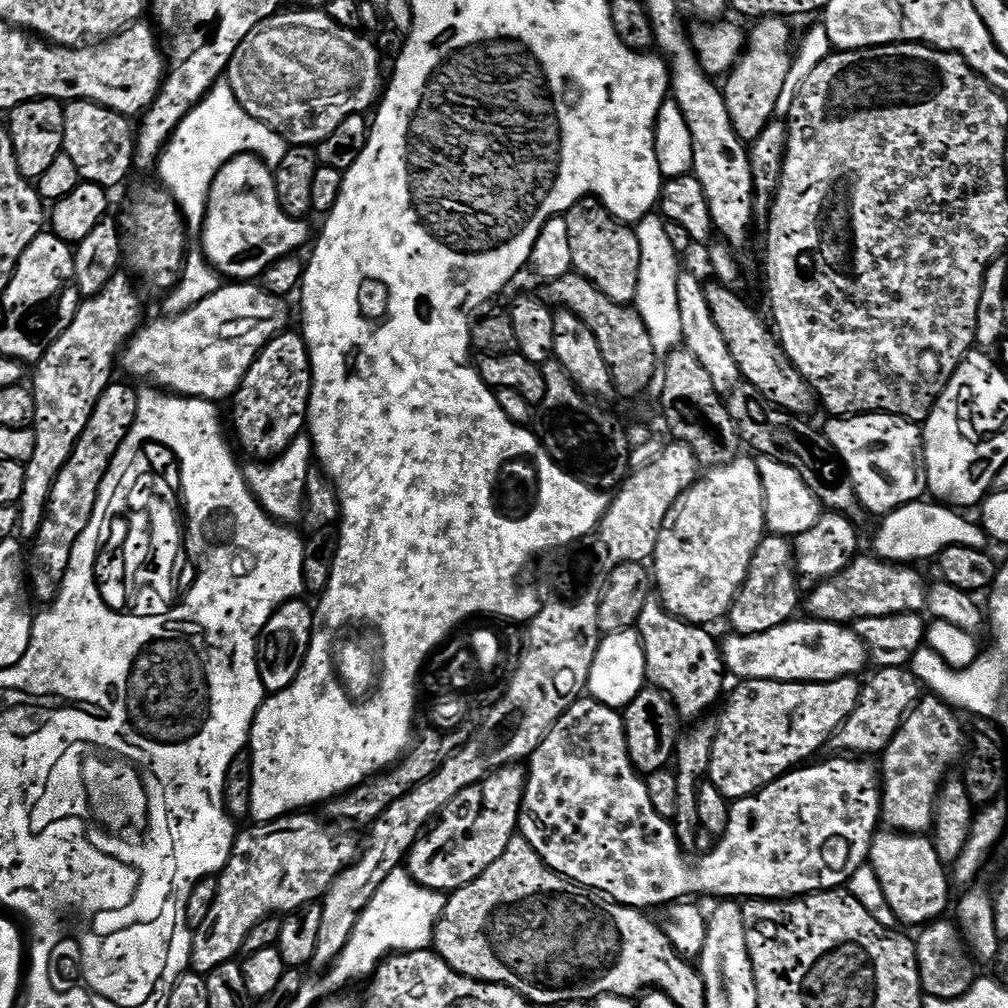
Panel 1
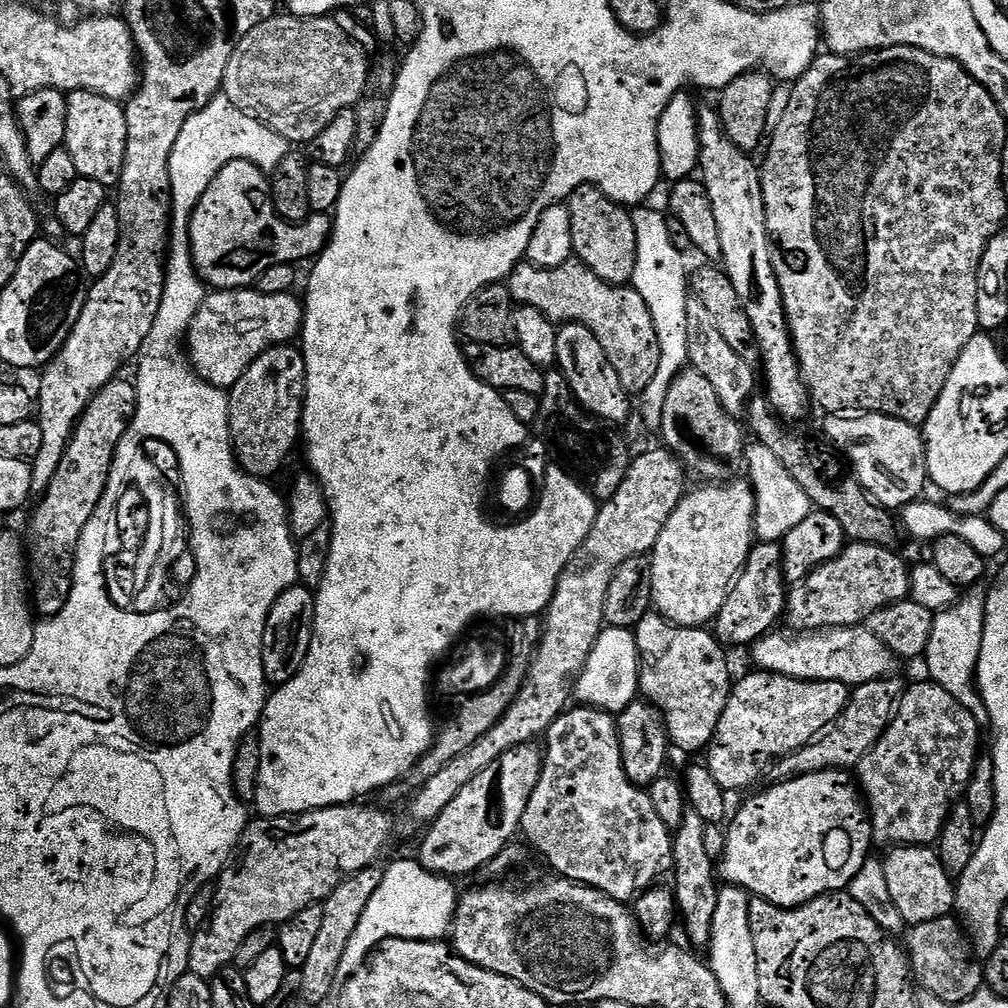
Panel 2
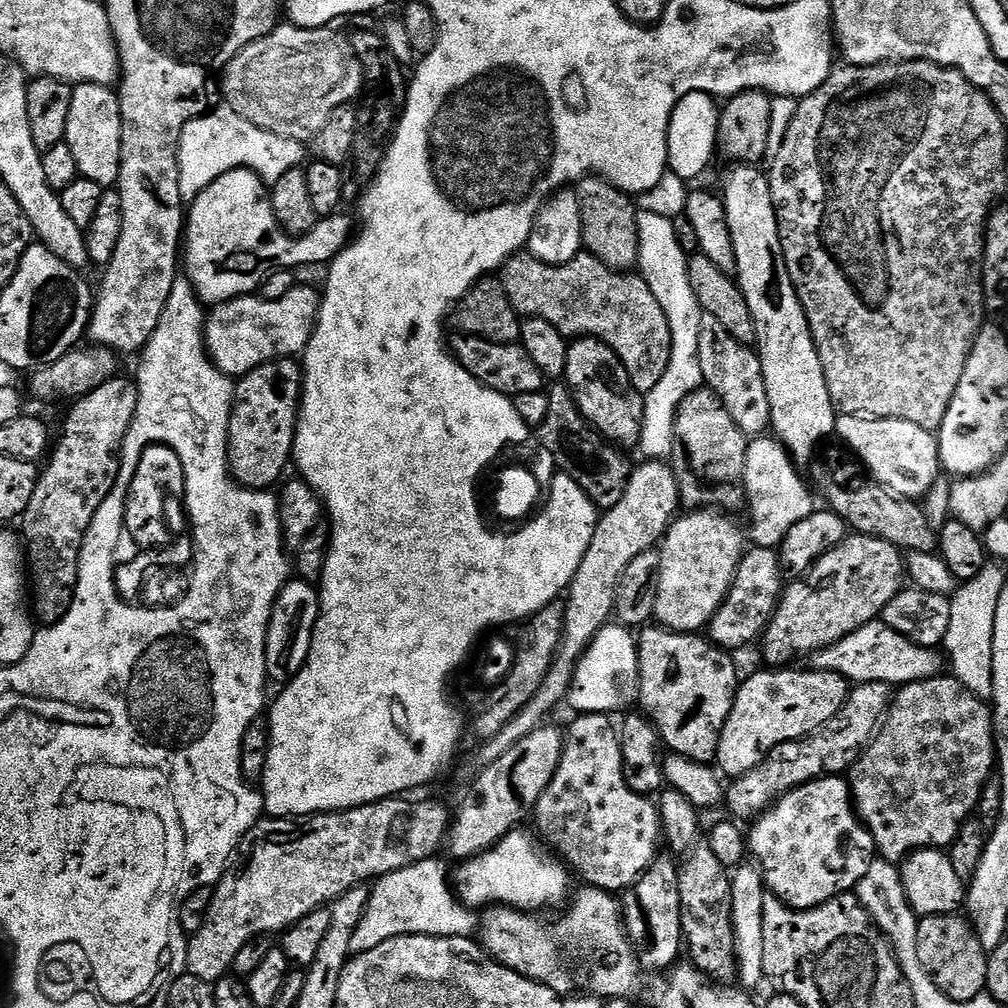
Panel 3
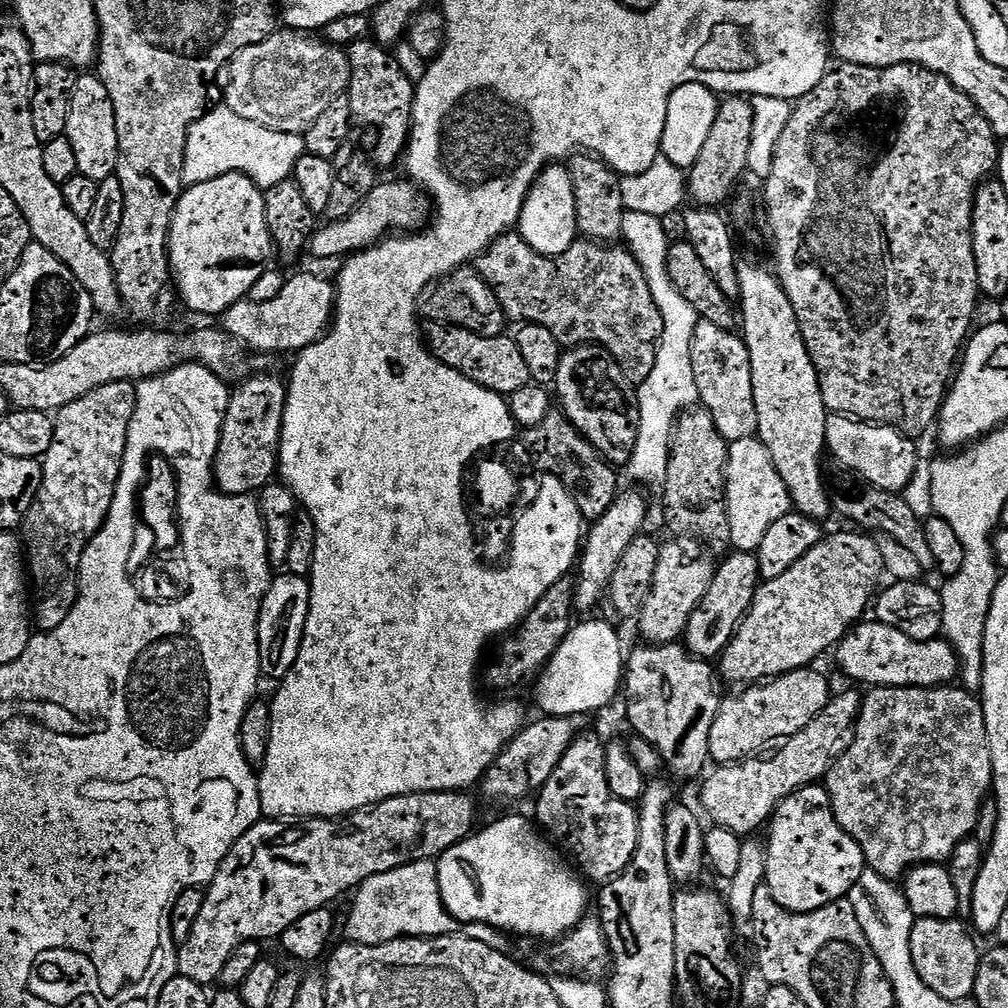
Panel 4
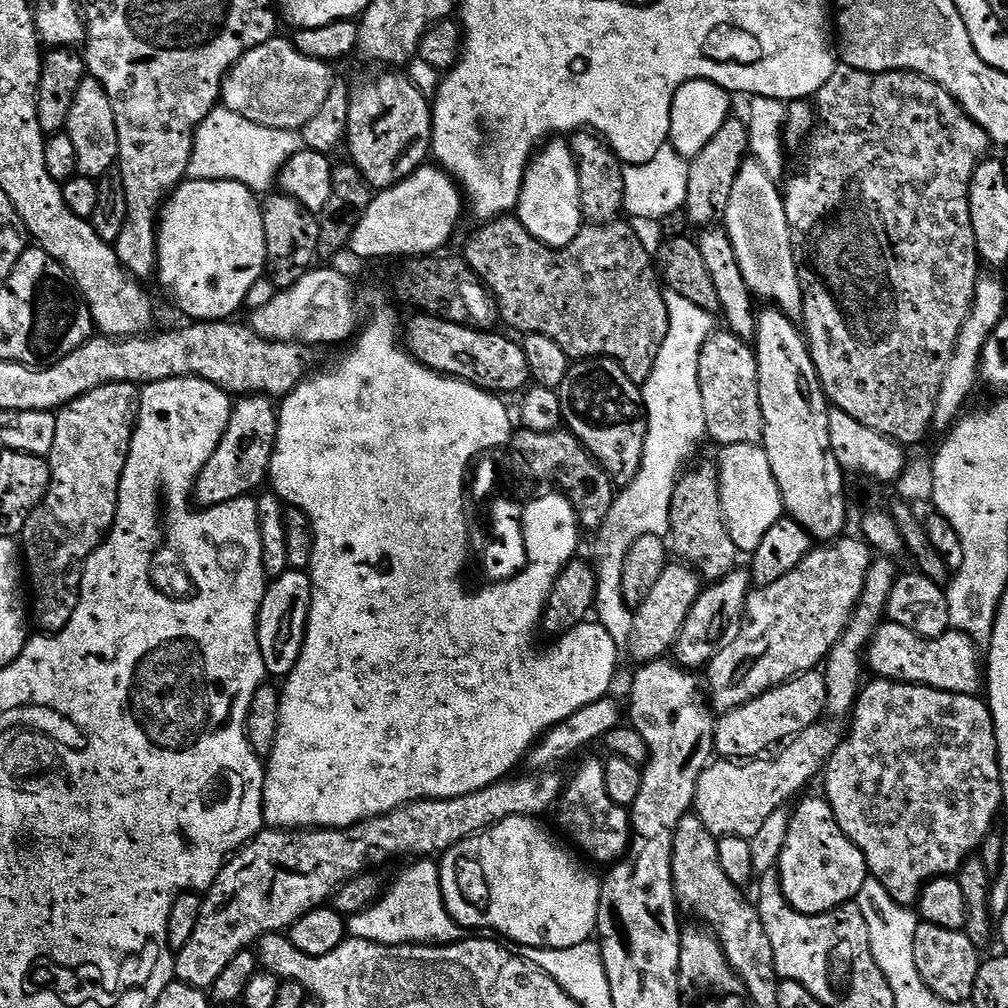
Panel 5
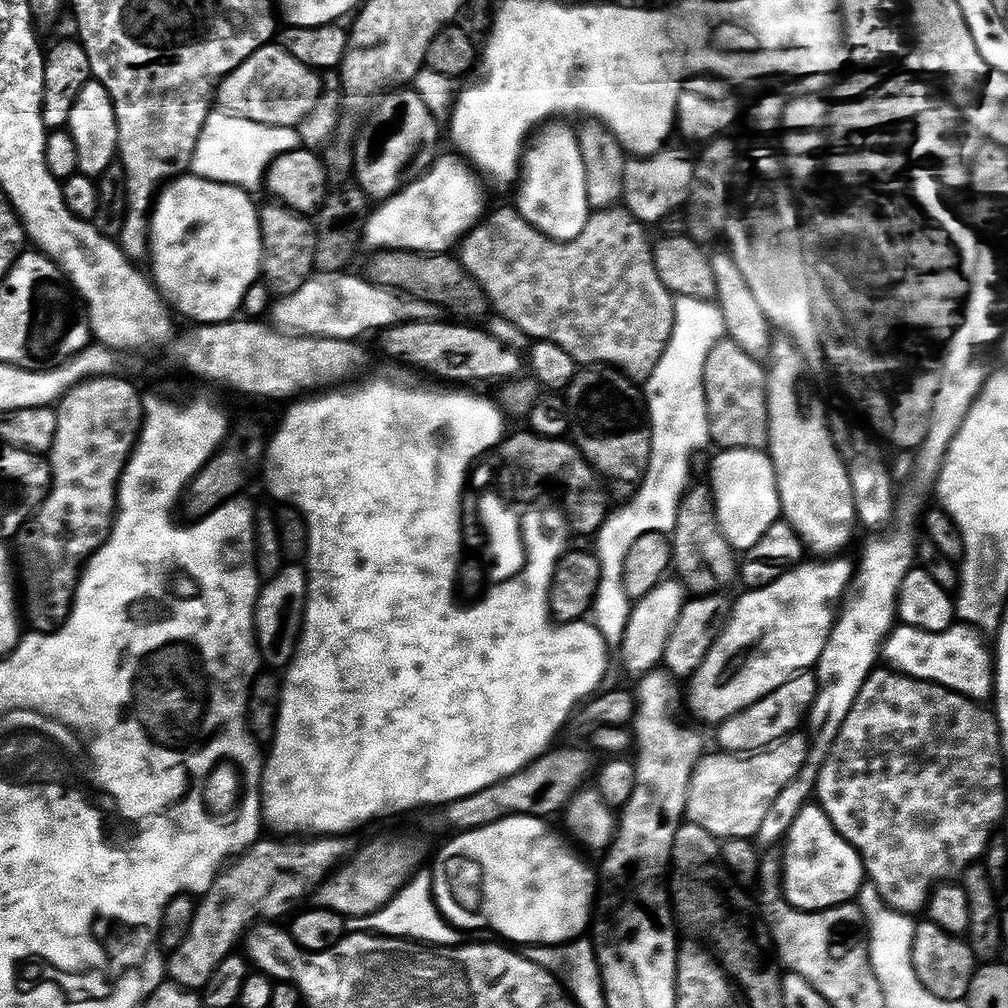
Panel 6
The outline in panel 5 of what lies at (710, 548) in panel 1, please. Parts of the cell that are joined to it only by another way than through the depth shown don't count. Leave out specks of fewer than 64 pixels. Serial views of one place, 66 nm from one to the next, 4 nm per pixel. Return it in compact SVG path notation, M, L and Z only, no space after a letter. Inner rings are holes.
M680 562L669 563L662 578L650 590L646 602L635 609L632 617L632 629L626 651L636 659L637 665L649 664L651 660L667 657L673 651L676 638L690 612L690 606L699 598L702 591L702 581L691 568Z

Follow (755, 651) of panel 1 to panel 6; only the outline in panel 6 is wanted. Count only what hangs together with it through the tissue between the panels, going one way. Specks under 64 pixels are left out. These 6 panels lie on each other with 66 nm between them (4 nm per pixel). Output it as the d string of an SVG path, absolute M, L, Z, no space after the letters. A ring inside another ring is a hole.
M957 622L942 632L918 630L902 624L885 640L882 656L893 669L905 675L940 684L980 704L986 699L989 701L995 693L995 659L984 637L980 628L965 622Z

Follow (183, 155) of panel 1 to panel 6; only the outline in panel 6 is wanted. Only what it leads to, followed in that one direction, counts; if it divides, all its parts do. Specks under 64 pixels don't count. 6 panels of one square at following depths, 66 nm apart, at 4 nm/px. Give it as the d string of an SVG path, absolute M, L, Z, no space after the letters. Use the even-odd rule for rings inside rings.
M223 110L209 111L196 149L192 152L190 168L195 175L219 184L233 184L236 188L251 189L251 184L261 183L262 175L277 156L297 151L301 147L300 133L296 128L279 128L234 116Z

